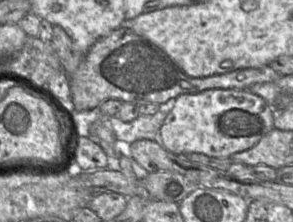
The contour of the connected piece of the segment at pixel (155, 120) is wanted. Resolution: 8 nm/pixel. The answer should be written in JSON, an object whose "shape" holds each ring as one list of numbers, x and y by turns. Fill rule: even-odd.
{"shape":[[157,112,154,115,140,115,131,122,123,122,116,116,101,115,101,120,106,128,111,128,116,140,122,140,129,144,137,140,155,140,167,114]]}

